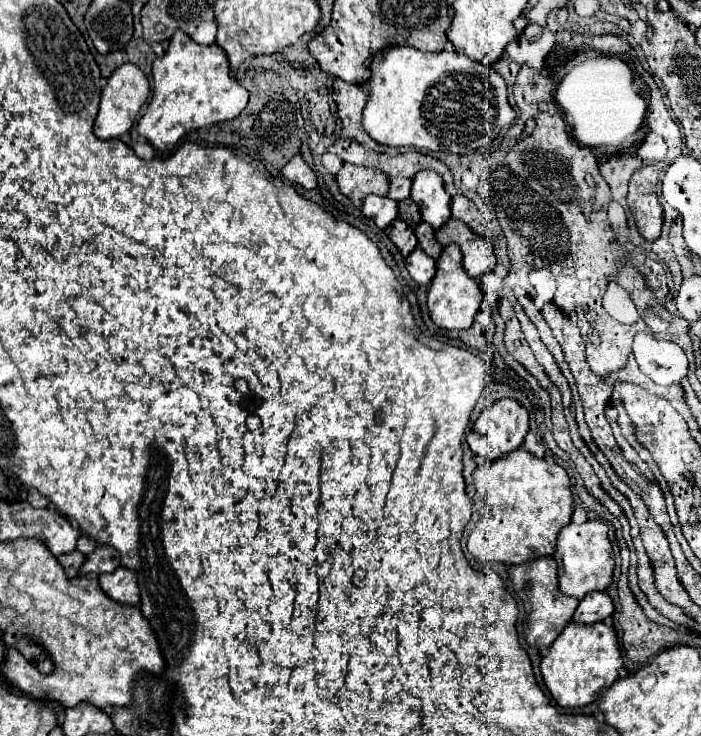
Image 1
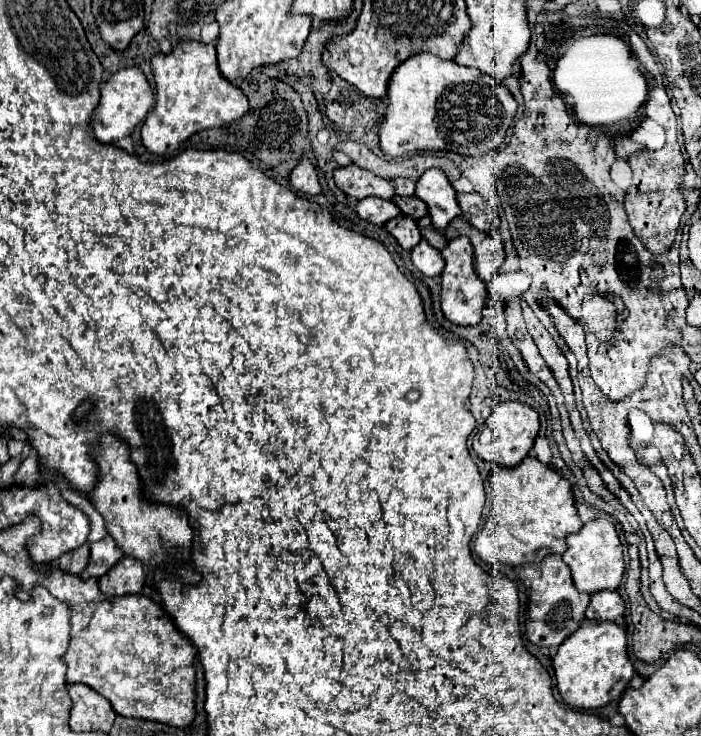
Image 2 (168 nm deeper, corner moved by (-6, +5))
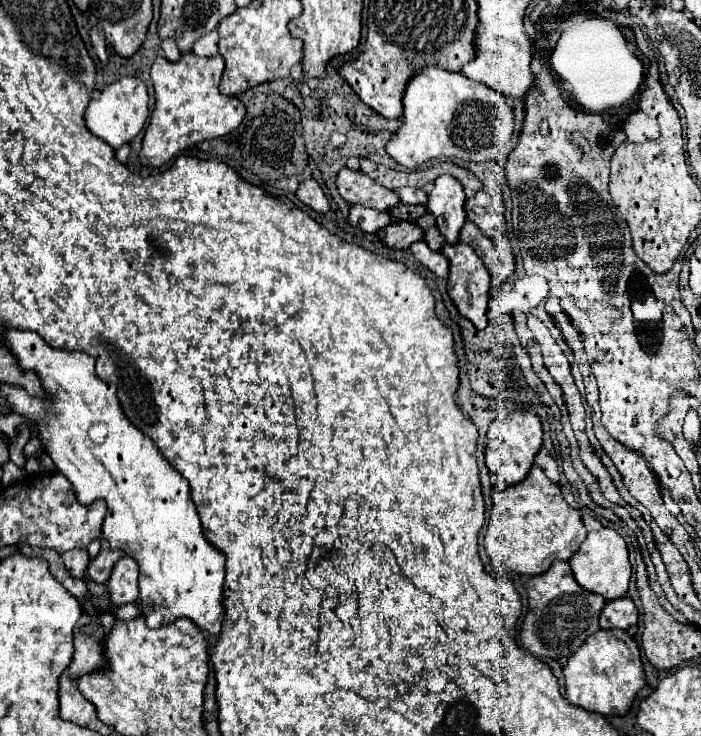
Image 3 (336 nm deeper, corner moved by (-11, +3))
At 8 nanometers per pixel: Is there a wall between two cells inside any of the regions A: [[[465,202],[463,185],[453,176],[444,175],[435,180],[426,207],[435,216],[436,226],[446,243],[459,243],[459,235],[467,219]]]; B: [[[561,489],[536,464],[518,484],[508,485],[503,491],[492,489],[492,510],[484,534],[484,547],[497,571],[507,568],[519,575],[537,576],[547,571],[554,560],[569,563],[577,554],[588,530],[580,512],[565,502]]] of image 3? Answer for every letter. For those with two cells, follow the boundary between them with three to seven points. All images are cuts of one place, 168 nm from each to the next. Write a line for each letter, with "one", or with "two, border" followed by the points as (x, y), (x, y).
A: one
B: one

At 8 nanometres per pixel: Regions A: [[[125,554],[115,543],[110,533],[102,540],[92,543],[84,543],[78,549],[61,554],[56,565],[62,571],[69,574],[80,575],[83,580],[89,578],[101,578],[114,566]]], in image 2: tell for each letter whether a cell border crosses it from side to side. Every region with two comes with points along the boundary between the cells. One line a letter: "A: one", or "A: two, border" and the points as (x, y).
A: two, border (89, 543), (89, 560), (78, 574)

